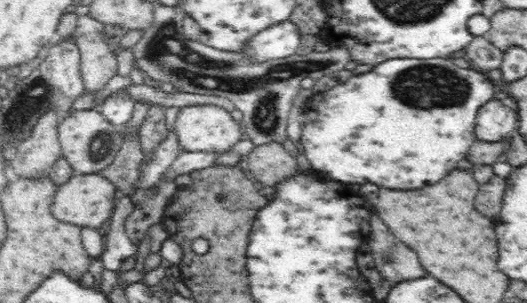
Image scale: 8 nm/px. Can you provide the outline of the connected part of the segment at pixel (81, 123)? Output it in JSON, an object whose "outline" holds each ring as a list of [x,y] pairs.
{"outline":[[[96,109],[77,110],[71,115],[62,117],[58,124],[58,137],[62,157],[72,166],[75,174],[91,174],[102,171],[113,163],[117,151],[122,145],[120,130],[111,124],[103,113]]]}

